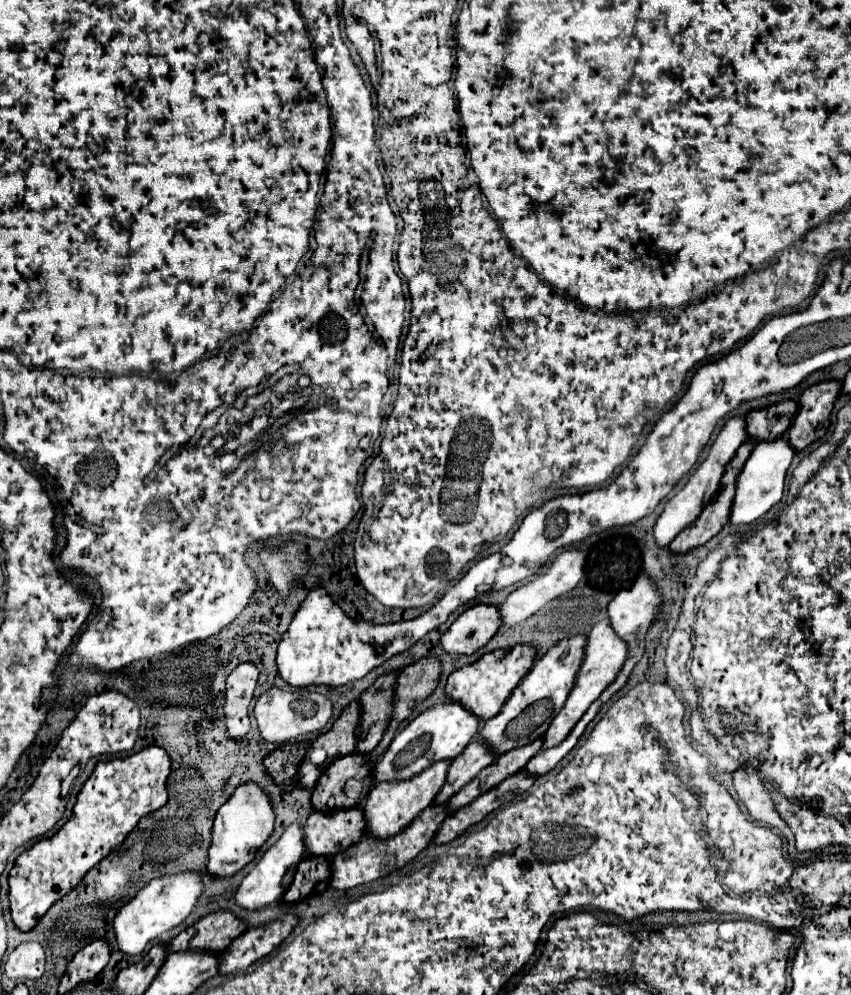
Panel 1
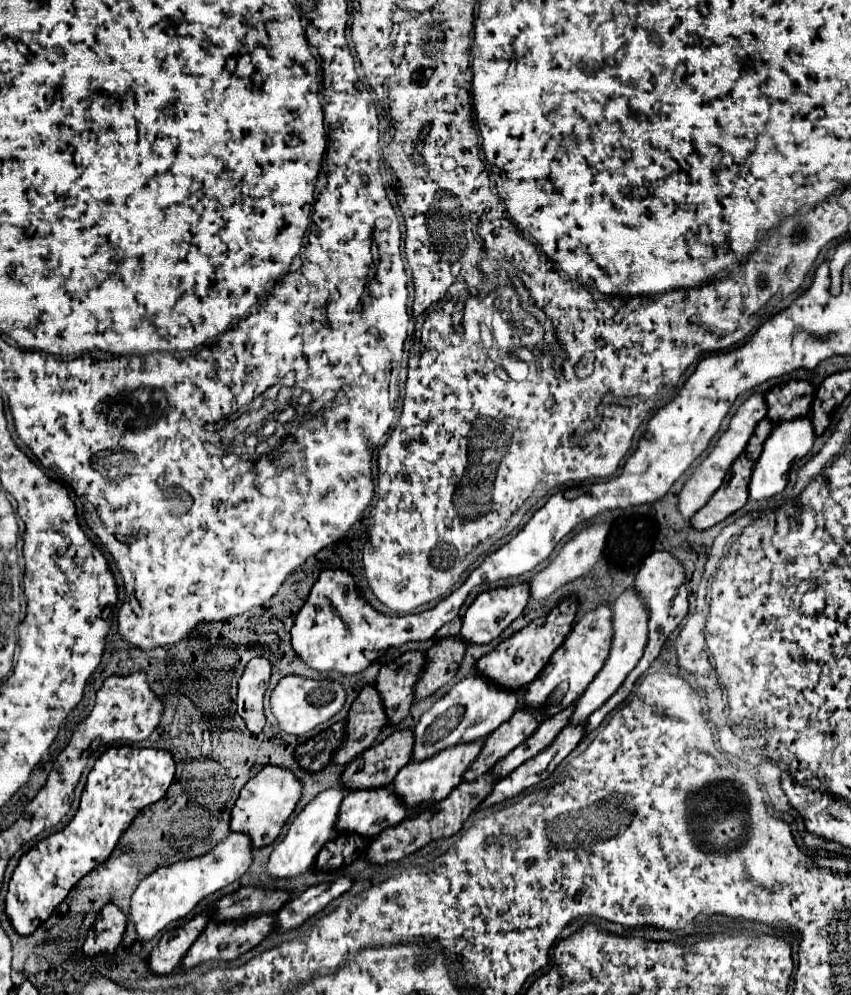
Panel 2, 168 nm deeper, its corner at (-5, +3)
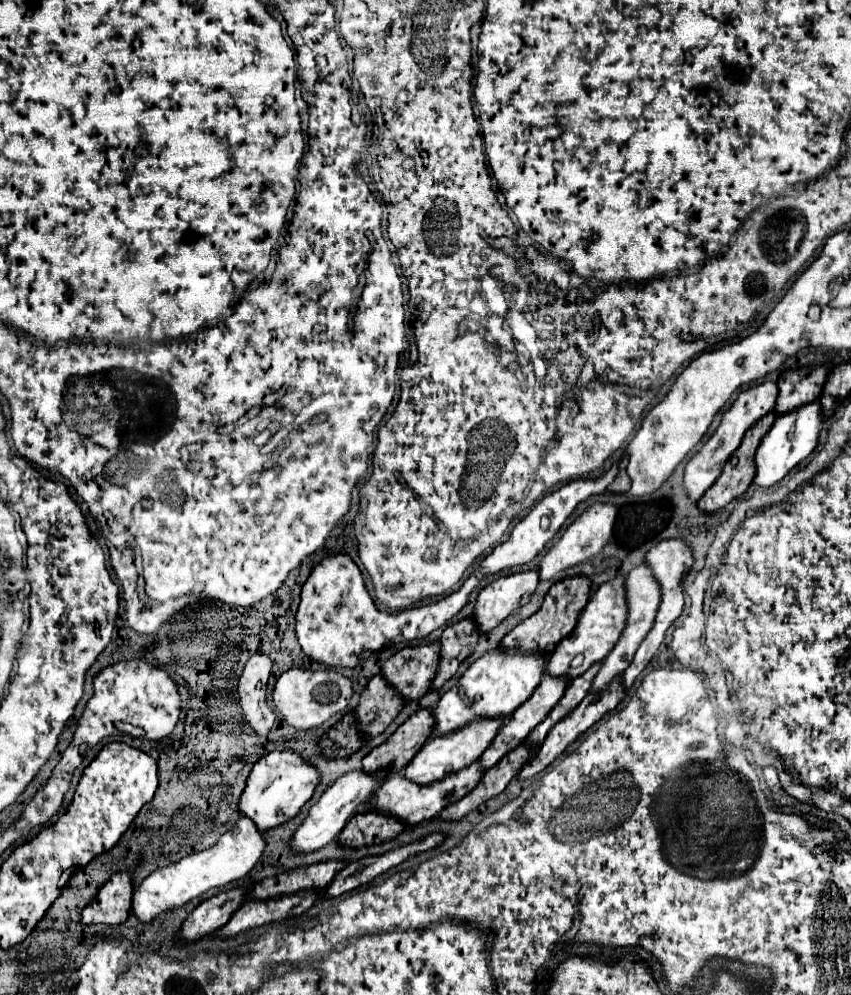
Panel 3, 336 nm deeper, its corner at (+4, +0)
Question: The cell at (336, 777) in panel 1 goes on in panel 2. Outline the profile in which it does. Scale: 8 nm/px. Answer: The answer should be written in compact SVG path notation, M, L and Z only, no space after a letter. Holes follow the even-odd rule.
M395 731L383 743L357 755L343 773L343 785L351 789L389 787L397 771L411 761L413 731Z

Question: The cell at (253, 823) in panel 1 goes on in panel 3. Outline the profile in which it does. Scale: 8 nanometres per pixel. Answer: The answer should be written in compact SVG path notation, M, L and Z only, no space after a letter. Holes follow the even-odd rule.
M270 752L266 756L262 756L248 780L246 780L246 788L240 796L238 802L238 812L246 818L250 818L258 830L270 830L274 826L280 826L282 822L294 818L298 814L298 810L312 798L314 788L318 786L318 772L304 762L298 754L294 752Z

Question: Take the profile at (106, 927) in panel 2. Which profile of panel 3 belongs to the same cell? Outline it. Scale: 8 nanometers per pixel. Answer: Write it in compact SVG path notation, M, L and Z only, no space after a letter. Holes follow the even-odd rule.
M114 874L98 892L98 896L84 908L82 924L124 924L130 914L132 878L130 874Z

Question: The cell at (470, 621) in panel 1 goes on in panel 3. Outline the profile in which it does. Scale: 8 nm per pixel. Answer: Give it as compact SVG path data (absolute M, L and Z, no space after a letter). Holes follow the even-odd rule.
M538 570L498 578L478 592L472 618L480 634L494 630L506 616L530 602L538 586Z

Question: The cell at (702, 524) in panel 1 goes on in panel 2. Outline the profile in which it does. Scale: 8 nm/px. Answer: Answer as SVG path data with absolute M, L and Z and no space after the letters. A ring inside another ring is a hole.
M767 417L759 421L759 425L755 427L755 433L751 435L751 439L749 439L749 443L747 443L747 447L745 447L745 453L741 453L741 455L739 455L739 459L731 465L731 469L729 469L729 473L725 475L723 485L719 487L719 491L717 491L717 493L707 501L707 505L705 505L705 507L701 507L701 509L691 517L691 525L693 525L693 527L697 527L699 531L701 531L701 529L709 529L709 527L713 527L713 525L721 523L723 519L727 519L729 515L733 515L737 509L741 509L741 507L747 503L751 471L753 471L755 459L761 455L763 441L769 437L771 429L773 429L773 423L771 423Z

